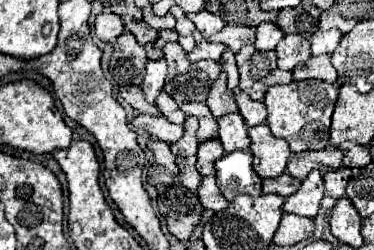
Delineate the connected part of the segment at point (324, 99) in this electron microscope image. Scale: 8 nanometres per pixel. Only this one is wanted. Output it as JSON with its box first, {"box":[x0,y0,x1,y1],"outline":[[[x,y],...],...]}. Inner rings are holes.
{"box":[264,80,338,152],"outline":[[[292,80],[286,86],[272,86],[264,96],[264,104],[268,110],[266,124],[270,126],[276,138],[284,138],[290,144],[292,152],[324,150],[330,146],[328,142],[330,116],[336,98],[338,98],[338,86],[320,80],[302,80],[302,82]]]}

